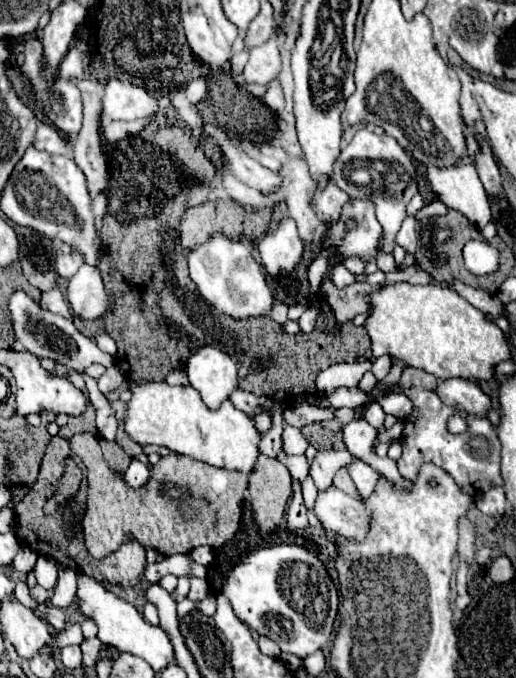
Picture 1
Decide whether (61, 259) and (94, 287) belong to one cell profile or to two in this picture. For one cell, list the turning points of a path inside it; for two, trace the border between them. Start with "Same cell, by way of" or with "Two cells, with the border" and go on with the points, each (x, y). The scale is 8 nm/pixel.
Two cells, with the border (69, 279), (74, 274), (76, 274), (76, 272), (80, 269), (80, 266), (85, 263)

